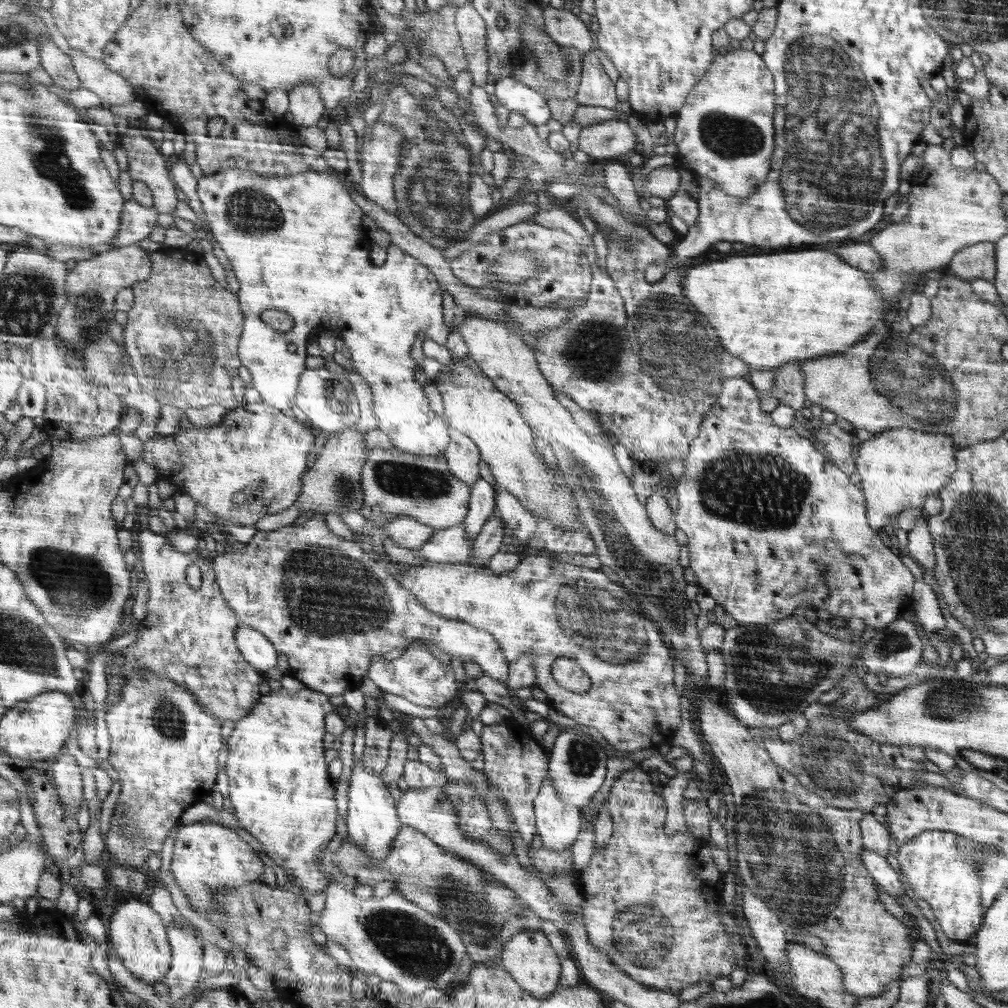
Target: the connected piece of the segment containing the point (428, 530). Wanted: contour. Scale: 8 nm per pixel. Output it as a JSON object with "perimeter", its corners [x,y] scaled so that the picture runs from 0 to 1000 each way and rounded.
{"perimeter":[[[394,512],[381,520],[378,526],[381,526],[380,531],[387,533],[394,541],[412,547],[420,543],[433,527],[427,521],[408,512]]]}

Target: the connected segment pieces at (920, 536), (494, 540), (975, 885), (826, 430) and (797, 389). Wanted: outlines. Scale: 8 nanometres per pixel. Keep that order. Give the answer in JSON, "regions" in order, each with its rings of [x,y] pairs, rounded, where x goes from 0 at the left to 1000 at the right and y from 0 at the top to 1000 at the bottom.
{"regions":[[[[910,514],[908,523],[900,527],[901,539],[898,548],[911,556],[914,563],[926,567],[928,563],[928,544],[921,524],[921,514]]],[[[488,509],[482,515],[474,532],[469,536],[467,556],[464,560],[480,563],[488,552],[500,543],[498,533],[502,528],[504,526],[499,521],[497,514]]],[[[934,823],[917,824],[893,840],[888,848],[893,859],[893,870],[909,891],[923,897],[927,911],[938,931],[956,934],[974,917],[973,869],[967,849],[954,849],[950,845],[950,826]]],[[[815,420],[813,427],[807,427],[807,429],[810,437],[821,448],[821,452],[823,452],[826,461],[840,468],[841,471],[849,468],[847,456],[843,454],[843,448],[845,448],[845,433],[841,429],[833,427],[831,423],[827,423],[827,420],[824,423]]],[[[797,359],[778,361],[772,364],[765,381],[758,383],[764,393],[773,397],[773,401],[785,403],[789,407],[801,408],[801,398],[798,391]]]]}

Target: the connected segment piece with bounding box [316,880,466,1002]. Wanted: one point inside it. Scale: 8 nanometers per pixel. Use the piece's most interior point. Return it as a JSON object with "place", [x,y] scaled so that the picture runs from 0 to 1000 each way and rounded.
{"place":[388,930]}

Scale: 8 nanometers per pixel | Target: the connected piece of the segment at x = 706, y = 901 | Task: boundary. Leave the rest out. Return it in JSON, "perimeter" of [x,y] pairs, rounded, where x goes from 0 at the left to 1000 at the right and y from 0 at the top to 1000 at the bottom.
{"perimeter":[[[625,763],[613,770],[599,799],[607,811],[608,827],[601,841],[589,843],[585,855],[572,866],[571,872],[579,889],[576,903],[585,937],[604,948],[625,970],[647,981],[673,986],[694,973],[705,975],[711,969],[722,968],[730,960],[730,954],[723,929],[714,914],[716,871],[698,839],[700,835],[686,825],[667,829],[659,825],[659,794],[649,788],[645,770],[637,763]]]}

